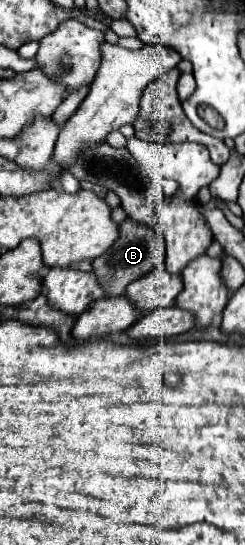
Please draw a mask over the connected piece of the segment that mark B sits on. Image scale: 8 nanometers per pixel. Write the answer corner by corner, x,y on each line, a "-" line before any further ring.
125,218
119,228
121,228
121,236
113,244
113,248
109,248
105,254
101,254
99,258
93,260
93,272
99,280
99,284
105,288
107,296
123,296
125,288
133,280
145,276
151,268
155,268
157,264
161,264
165,260
165,238
157,230
137,224
129,218

